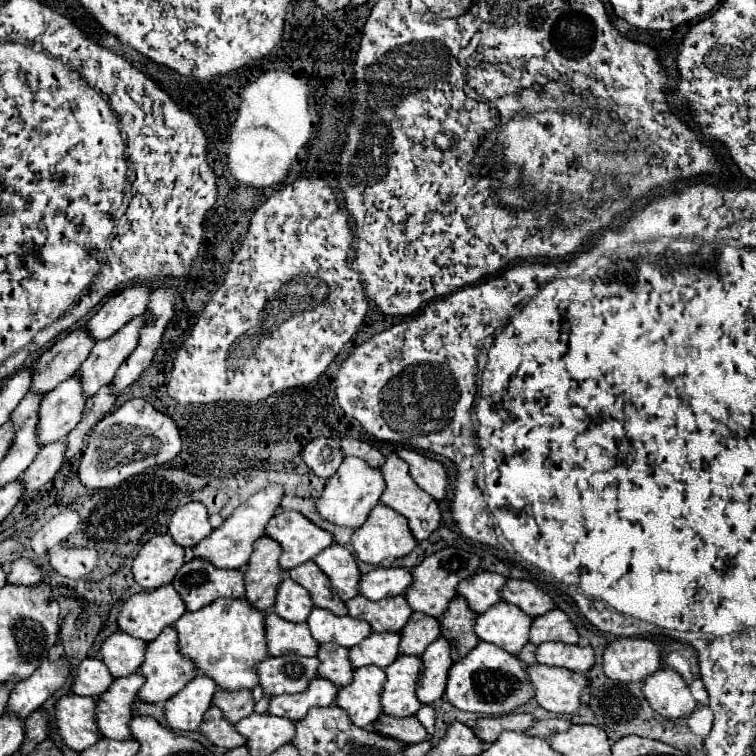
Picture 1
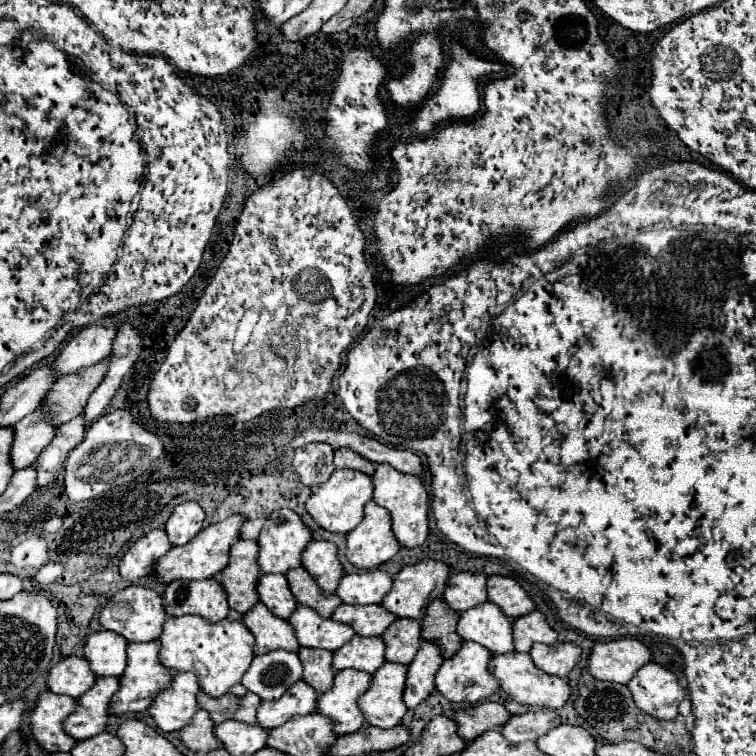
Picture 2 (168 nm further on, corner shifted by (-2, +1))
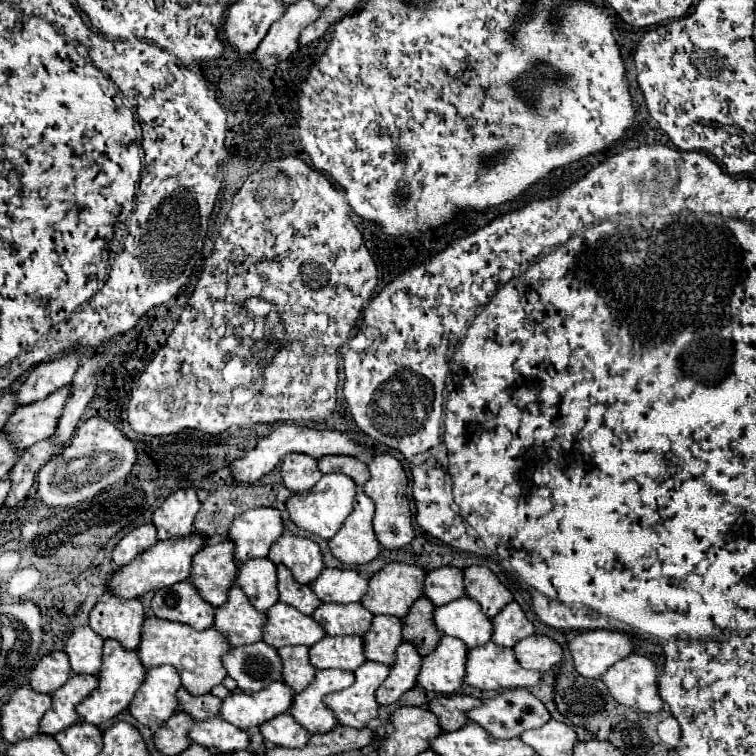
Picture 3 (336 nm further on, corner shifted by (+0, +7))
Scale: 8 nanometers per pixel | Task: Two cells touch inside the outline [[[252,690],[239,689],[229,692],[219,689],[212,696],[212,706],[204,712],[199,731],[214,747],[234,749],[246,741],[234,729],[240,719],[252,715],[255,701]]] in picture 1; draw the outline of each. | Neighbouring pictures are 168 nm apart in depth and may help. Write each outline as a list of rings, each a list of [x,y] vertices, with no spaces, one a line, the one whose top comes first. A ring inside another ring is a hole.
[[[218,688],[212,696],[212,706],[220,709],[226,721],[236,724],[240,719],[252,715],[255,704],[252,696],[250,689],[229,692]]]
[[[210,706],[204,712],[199,731],[206,739],[209,739],[214,747],[229,750],[246,743],[245,738],[234,729],[234,724],[226,721],[216,706]]]

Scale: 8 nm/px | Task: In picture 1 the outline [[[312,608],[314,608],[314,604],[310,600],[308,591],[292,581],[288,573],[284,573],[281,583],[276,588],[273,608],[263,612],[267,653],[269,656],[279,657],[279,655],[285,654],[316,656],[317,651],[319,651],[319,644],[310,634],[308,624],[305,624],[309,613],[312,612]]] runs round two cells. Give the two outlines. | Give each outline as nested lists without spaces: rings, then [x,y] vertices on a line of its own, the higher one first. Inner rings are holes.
[[[284,573],[281,583],[276,588],[273,611],[285,621],[305,623],[312,608],[314,604],[310,600],[308,591],[292,581],[288,573]]]
[[[273,609],[263,614],[269,656],[279,657],[285,654],[316,656],[319,644],[310,634],[308,624],[285,621]]]

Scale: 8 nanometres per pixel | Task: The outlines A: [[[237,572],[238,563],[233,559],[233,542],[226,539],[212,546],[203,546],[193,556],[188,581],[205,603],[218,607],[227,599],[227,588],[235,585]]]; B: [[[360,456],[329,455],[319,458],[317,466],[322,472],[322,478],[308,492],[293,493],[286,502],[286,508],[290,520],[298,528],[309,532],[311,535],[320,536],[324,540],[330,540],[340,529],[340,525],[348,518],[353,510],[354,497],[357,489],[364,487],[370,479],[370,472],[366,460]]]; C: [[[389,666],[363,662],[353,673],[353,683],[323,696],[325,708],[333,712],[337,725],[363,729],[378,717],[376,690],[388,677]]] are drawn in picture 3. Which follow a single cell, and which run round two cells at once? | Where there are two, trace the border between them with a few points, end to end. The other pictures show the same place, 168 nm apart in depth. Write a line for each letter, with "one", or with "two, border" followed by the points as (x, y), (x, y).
A: one
B: two, border (322, 475), (331, 471), (343, 473), (357, 488)
C: one

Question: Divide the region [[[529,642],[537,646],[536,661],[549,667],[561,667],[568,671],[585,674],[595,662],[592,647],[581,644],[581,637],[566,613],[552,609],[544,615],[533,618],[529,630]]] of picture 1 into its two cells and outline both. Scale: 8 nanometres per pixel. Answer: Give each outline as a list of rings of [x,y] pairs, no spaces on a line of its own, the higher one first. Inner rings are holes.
[[[552,609],[533,618],[529,630],[529,642],[535,646],[547,642],[579,644],[581,637],[566,613]]]
[[[547,642],[537,648],[536,661],[549,667],[561,667],[568,671],[585,674],[595,662],[594,651],[586,644]]]

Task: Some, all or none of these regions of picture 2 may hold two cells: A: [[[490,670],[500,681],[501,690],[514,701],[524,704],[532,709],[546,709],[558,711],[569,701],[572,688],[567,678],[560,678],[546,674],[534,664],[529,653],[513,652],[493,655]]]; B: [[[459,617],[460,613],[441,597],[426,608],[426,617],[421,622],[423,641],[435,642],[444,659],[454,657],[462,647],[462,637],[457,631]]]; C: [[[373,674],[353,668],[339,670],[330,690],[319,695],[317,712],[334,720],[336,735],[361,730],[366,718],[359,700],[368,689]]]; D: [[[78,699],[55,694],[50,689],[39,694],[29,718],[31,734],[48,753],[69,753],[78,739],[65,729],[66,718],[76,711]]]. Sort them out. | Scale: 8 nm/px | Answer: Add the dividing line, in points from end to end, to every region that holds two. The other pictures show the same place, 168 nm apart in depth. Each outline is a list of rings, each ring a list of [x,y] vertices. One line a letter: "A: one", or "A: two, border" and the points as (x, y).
A: one
B: one
C: one
D: one

